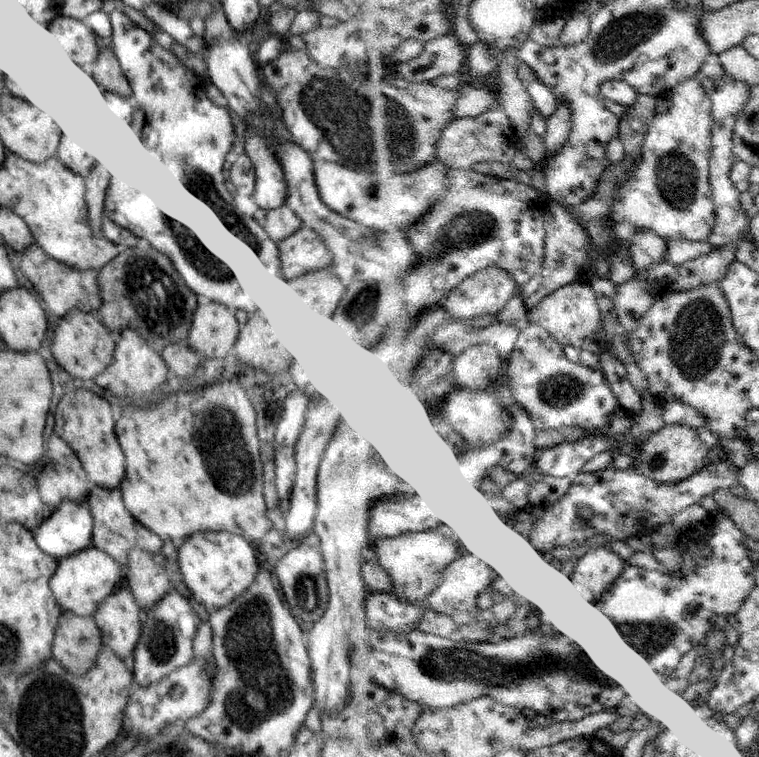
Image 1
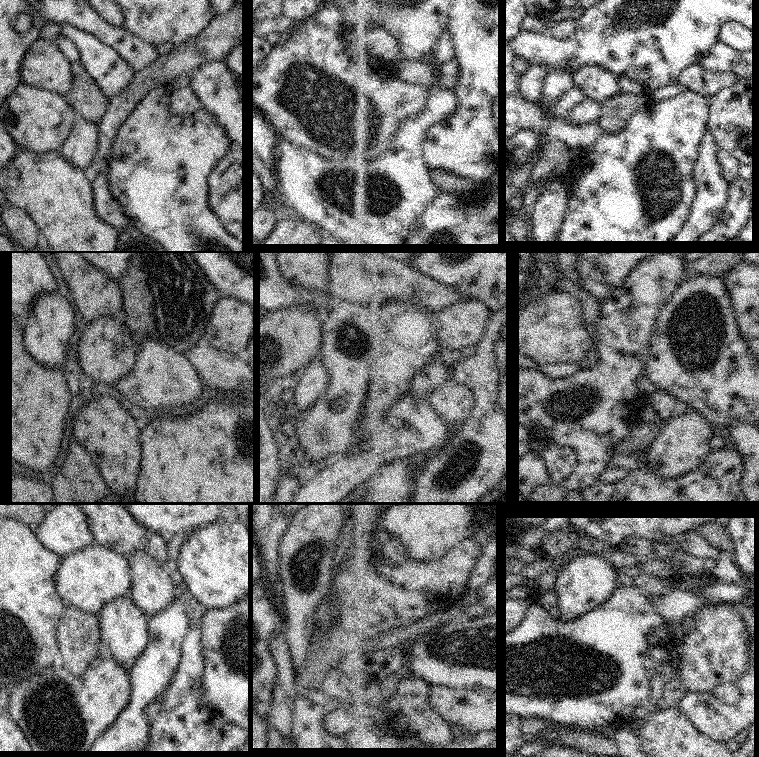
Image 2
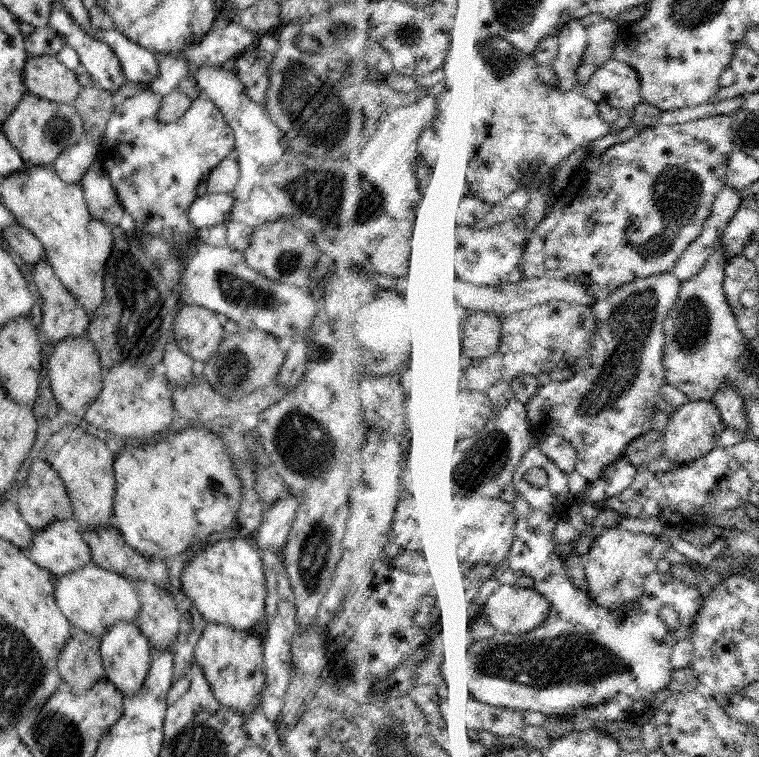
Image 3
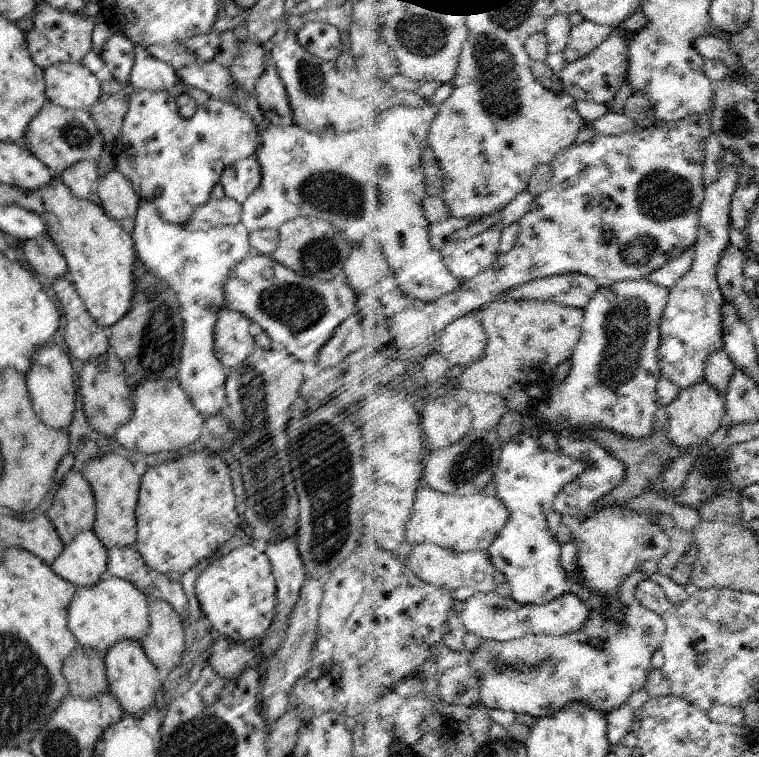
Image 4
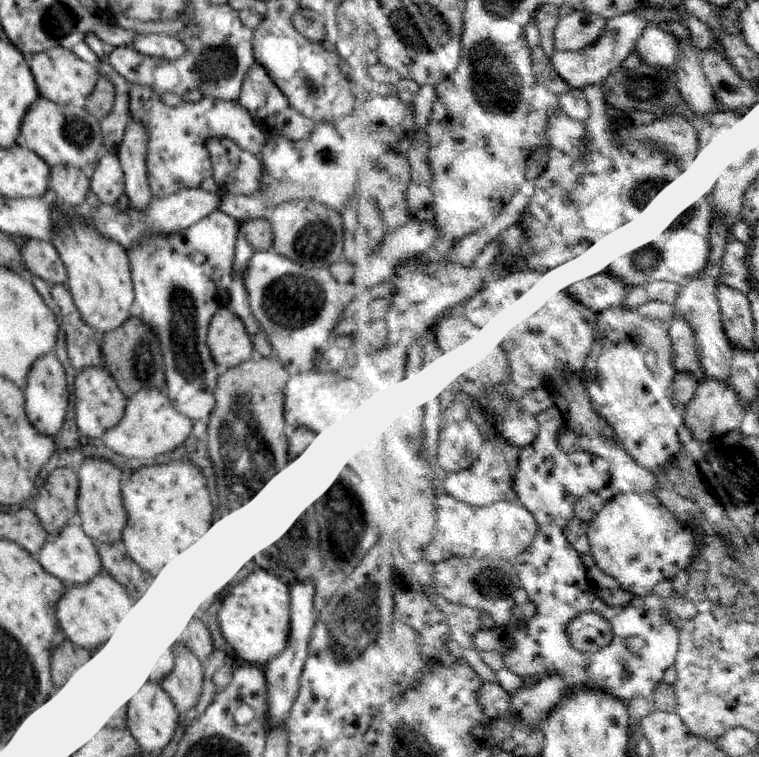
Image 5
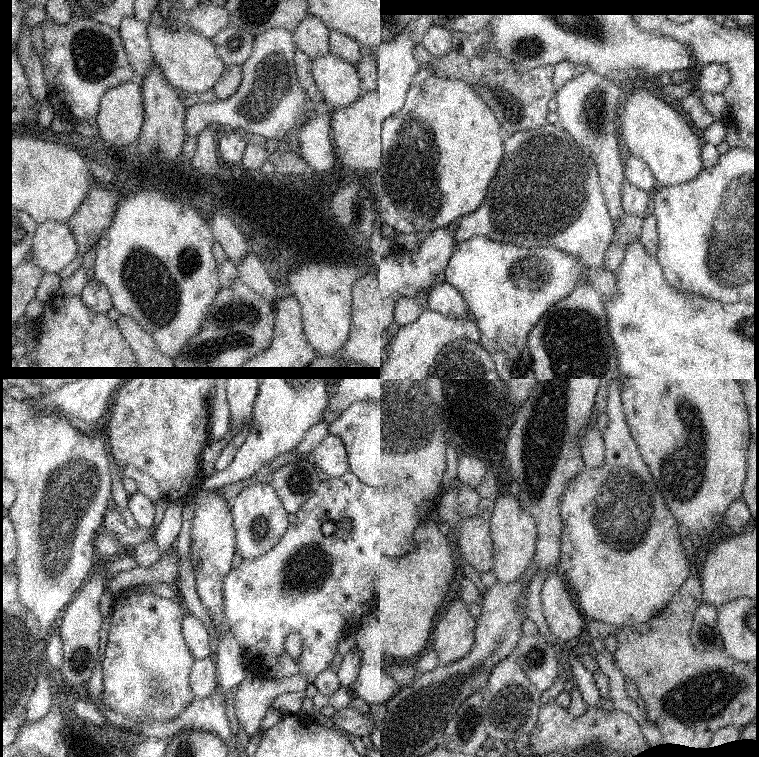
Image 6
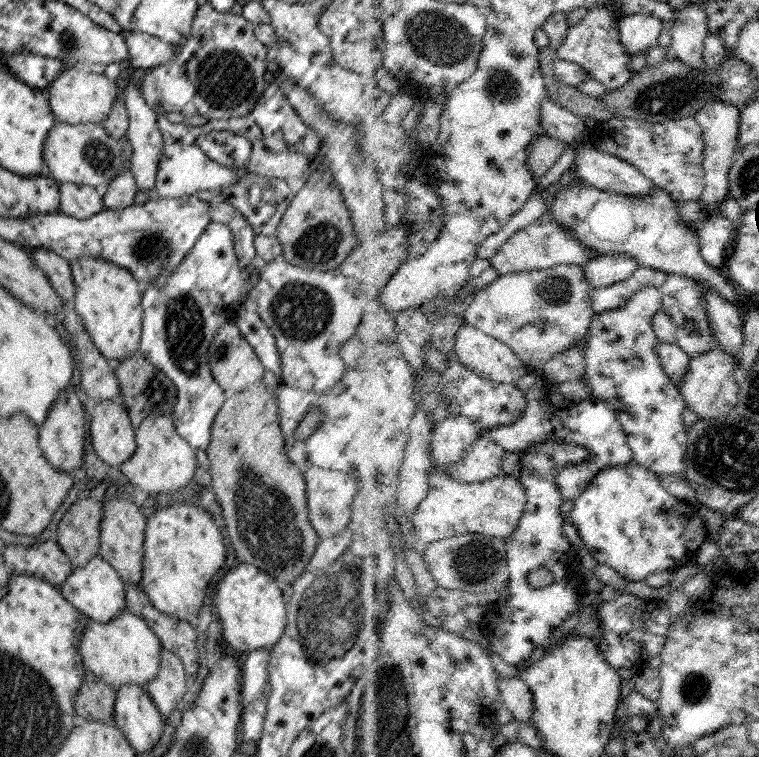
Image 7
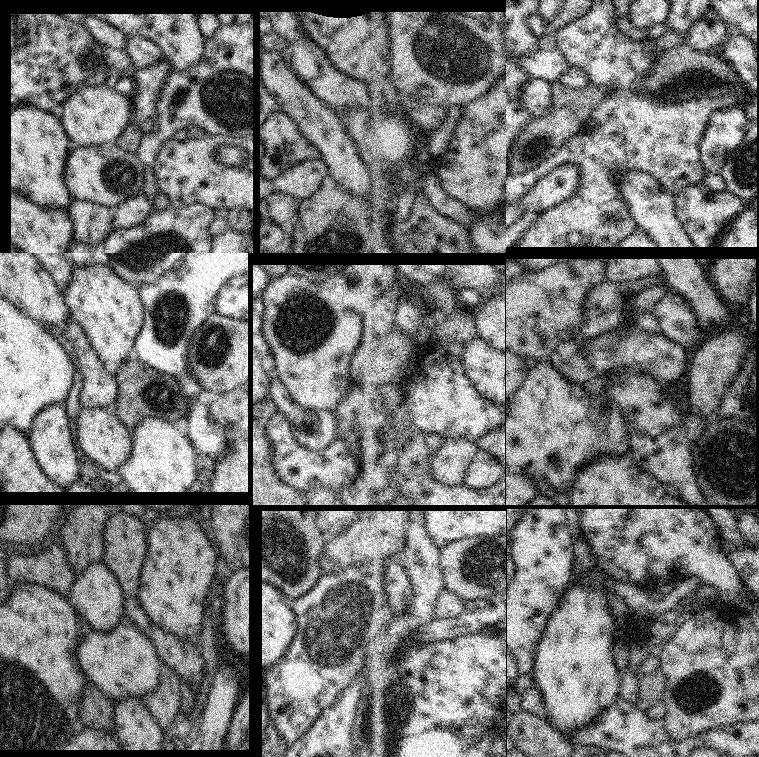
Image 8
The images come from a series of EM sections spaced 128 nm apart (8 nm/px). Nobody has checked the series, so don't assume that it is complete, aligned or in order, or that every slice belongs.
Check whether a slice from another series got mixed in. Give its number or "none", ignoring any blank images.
6

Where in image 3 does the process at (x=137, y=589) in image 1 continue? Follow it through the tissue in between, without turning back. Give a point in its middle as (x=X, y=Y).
(x=159, y=623)

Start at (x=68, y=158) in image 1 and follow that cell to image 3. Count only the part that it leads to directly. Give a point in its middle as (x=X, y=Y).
(x=73, y=164)

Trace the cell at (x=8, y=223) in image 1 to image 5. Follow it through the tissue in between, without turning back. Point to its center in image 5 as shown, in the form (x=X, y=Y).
(x=40, y=258)

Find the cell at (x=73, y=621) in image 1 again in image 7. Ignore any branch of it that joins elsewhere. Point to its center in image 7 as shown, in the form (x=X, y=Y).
(x=96, y=700)

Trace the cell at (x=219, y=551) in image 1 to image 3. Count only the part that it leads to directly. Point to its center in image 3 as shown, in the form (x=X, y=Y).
(x=226, y=584)

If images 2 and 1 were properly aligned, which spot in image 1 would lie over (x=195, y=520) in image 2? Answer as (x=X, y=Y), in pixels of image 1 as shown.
(x=190, y=538)

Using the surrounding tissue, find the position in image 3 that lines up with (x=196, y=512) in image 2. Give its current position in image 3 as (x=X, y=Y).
(x=188, y=519)

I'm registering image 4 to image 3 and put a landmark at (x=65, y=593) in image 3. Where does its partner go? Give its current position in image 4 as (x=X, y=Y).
(x=74, y=593)

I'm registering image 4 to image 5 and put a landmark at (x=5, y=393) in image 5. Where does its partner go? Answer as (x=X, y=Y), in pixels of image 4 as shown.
(x=16, y=406)

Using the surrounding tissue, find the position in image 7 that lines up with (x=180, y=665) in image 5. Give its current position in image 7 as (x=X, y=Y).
(x=163, y=647)

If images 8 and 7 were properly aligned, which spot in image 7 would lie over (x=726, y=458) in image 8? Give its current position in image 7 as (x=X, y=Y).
(x=729, y=452)

